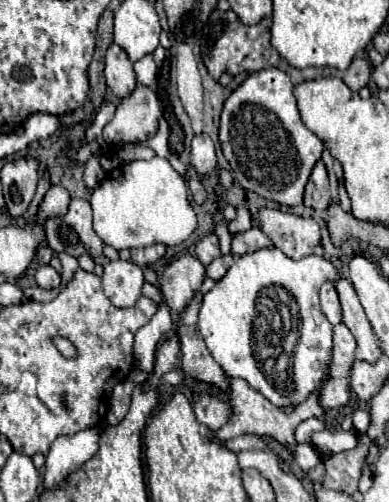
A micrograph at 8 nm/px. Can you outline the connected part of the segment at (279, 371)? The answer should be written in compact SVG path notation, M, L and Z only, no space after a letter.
M276 247L236 257L228 273L204 295L198 331L228 377L244 379L276 407L302 405L310 393L320 391L324 381L328 381L332 365L332 325L320 311L318 291L326 279L338 281L342 277L346 275L324 257L308 255L294 261Z

